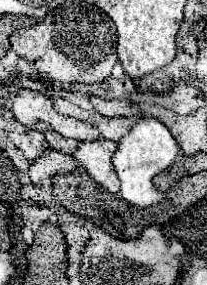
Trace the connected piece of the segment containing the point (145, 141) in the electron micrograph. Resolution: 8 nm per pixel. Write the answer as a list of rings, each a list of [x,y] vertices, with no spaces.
[[[141,118],[118,142],[115,152],[115,172],[123,188],[121,196],[135,206],[151,206],[161,202],[165,194],[153,186],[153,178],[175,160],[175,154],[179,154],[179,146],[169,134],[167,126],[161,124],[157,118]]]

